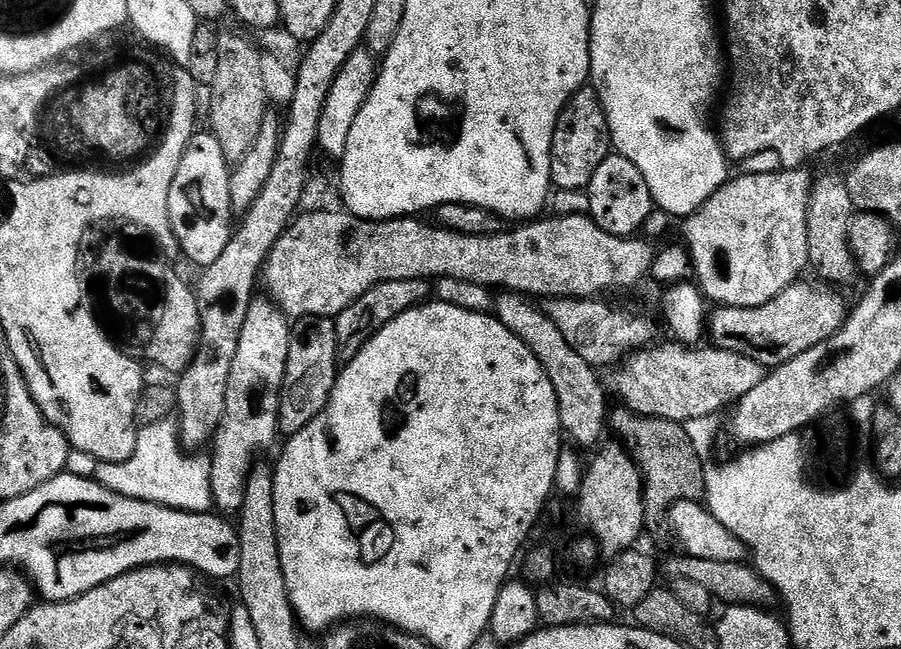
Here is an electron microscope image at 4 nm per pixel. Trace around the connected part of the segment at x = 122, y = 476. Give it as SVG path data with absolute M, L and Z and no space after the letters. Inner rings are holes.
M175 423L146 424L137 431L132 457L121 464L100 464L94 476L111 492L138 494L141 500L187 512L212 512L212 466L205 457L203 460L200 456L203 455L189 454L186 451L180 443Z

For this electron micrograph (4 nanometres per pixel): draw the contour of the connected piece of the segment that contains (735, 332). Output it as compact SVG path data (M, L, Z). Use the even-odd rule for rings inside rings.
M797 282L791 284L778 298L766 302L762 306L753 308L721 308L717 307L711 313L710 319L706 324L706 332L710 337L711 343L722 350L730 350L734 354L746 354L746 358L754 358L766 370L771 370L798 358L798 354L806 354L814 346L826 342L835 332L843 326L850 313L850 304L847 304L839 296L835 287L829 286L824 282L816 284L804 284Z

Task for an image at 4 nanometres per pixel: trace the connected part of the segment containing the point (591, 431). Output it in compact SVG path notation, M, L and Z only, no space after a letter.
M507 290L501 291L494 300L494 315L496 319L510 330L510 334L525 344L538 358L538 362L546 370L550 382L554 386L554 394L558 398L558 410L560 411L560 427L563 435L568 436L576 444L588 448L591 444L601 443L600 435L606 432L606 421L609 419L610 405L604 397L604 388L600 385L597 369L584 361L573 350L570 342L562 338L558 326L550 322L548 315L541 307L536 308L529 297Z

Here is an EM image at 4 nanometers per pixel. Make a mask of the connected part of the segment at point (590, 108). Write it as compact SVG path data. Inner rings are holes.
M591 86L579 88L566 102L554 126L554 138L550 150L553 185L559 190L585 191L598 171L598 166L606 162L606 158L612 151L612 135L606 110L598 98L596 89Z

